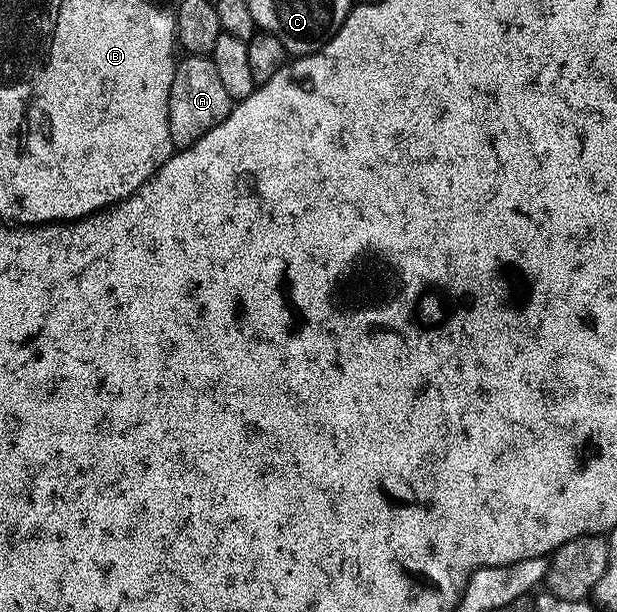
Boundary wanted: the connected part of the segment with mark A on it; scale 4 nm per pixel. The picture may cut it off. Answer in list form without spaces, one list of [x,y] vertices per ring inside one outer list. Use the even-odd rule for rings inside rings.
[[[187,56],[176,65],[173,84],[169,88],[169,132],[176,148],[194,146],[205,132],[221,124],[231,112],[233,100],[207,56]]]

